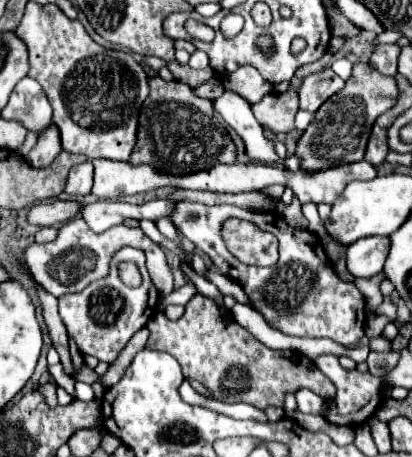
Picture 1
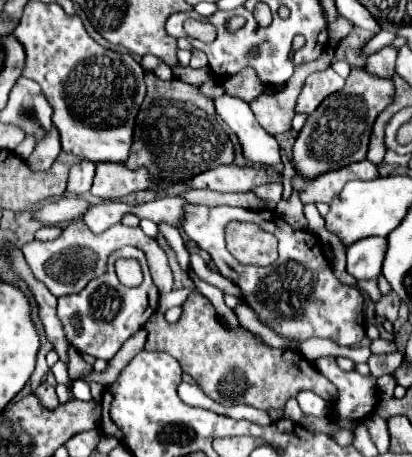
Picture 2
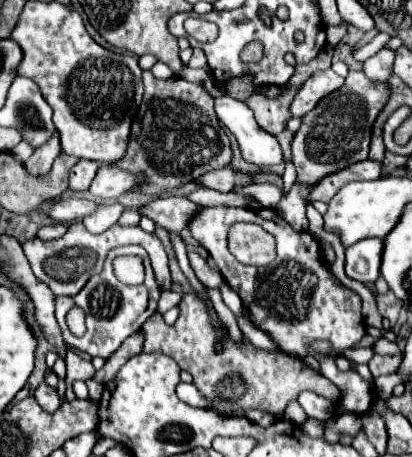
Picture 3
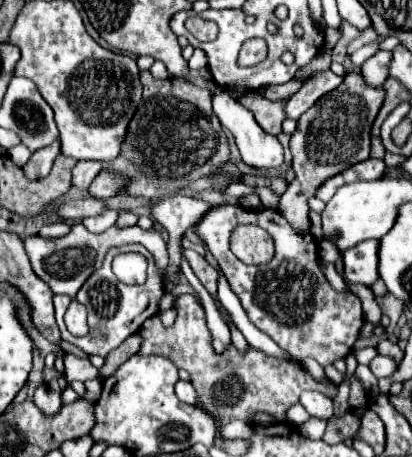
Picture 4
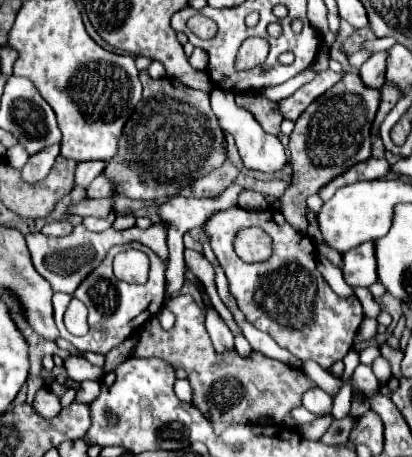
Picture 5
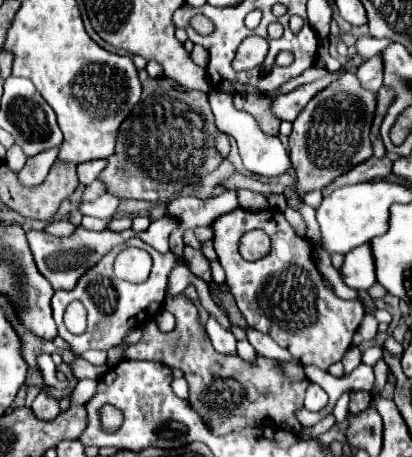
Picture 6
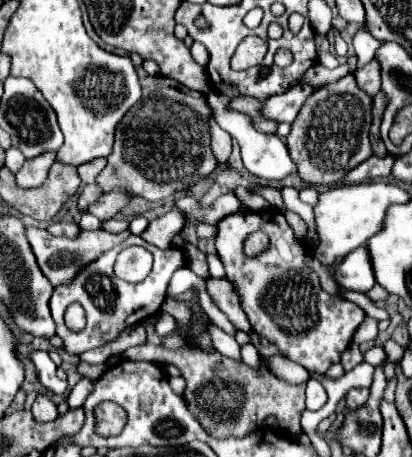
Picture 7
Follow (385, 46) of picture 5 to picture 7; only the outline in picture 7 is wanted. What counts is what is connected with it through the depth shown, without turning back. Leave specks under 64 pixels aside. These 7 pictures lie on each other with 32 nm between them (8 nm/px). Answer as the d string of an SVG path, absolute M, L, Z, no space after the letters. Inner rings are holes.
M367 29L359 30L354 39L353 47L357 56L357 68L361 69L368 64L383 41L375 39Z

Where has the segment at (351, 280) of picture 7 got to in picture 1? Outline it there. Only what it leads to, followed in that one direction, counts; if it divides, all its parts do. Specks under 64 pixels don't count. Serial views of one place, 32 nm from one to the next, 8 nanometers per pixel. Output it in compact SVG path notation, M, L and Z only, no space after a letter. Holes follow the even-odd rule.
M370 236L364 240L356 240L346 248L348 272L354 278L372 278L382 272L384 260L388 254L388 238Z

